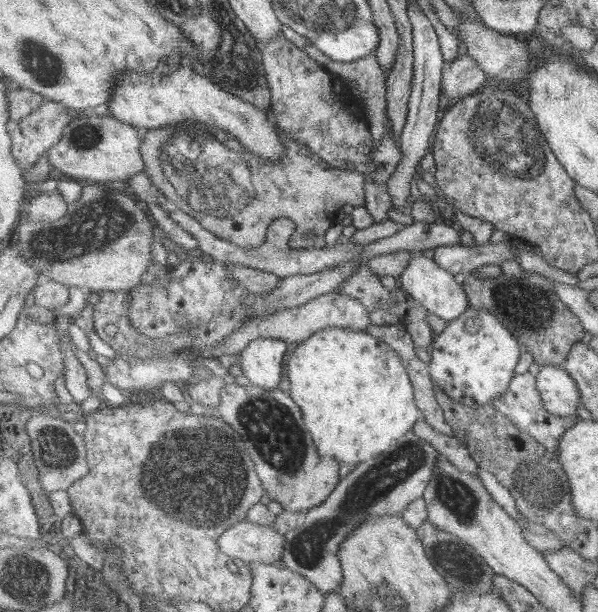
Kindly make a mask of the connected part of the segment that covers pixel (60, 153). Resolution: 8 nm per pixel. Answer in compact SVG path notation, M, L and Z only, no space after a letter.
M82 113L75 115L63 131L60 140L48 150L51 166L59 168L74 180L89 179L96 184L127 181L129 178L145 173L142 147L144 130L123 122L113 115Z

